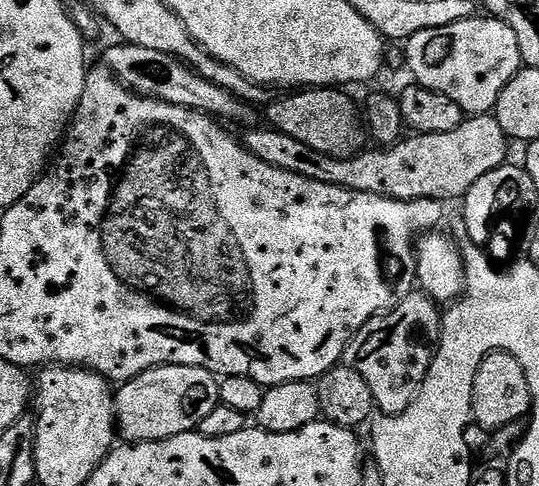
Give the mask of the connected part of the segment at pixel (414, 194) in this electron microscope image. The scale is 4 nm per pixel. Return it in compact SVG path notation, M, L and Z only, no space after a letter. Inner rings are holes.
M492 113L465 118L464 123L458 125L458 129L450 129L450 133L412 133L398 143L376 149L380 151L364 149L349 159L320 155L305 142L275 129L260 130L249 130L242 142L254 157L266 161L266 165L286 169L286 173L298 173L298 177L310 177L310 181L322 181L326 185L391 199L460 201L474 181L509 162L510 140Z

